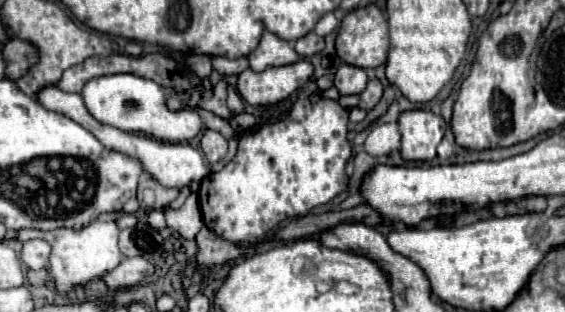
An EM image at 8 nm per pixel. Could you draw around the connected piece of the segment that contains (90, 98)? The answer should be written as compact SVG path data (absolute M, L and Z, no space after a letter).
M110 74L110 76L92 78L84 84L82 90L86 110L102 124L120 128L124 132L154 136L166 142L192 140L202 128L198 114L194 110L176 110L176 112L170 110L166 106L168 96L172 96L170 88L136 74Z

